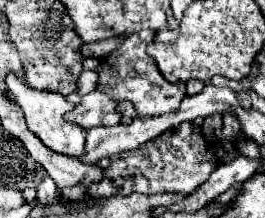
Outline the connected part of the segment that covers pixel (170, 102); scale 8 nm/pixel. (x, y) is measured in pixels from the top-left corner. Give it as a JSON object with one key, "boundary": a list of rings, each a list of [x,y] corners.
{"boundary":[[[142,30],[130,34],[116,50],[112,50],[96,68],[98,72],[98,90],[108,94],[114,102],[132,102],[138,116],[160,116],[174,112],[182,102],[186,84],[170,84],[160,72],[152,56],[146,54],[146,46],[154,40],[154,32]]]}

